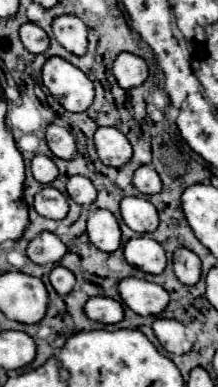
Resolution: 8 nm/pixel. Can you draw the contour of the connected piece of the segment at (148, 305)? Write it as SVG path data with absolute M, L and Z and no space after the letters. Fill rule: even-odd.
M136 277L122 279L118 291L122 301L138 315L160 315L170 301L170 295L164 291L164 287Z

